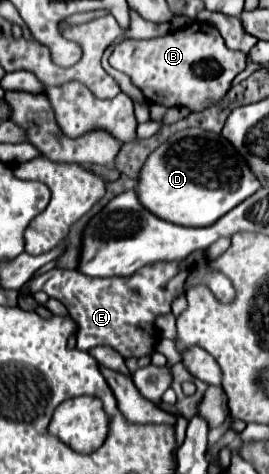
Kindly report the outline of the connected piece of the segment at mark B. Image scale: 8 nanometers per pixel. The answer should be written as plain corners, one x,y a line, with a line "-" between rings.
192,22
192,26
172,30
160,38
122,40
110,56
110,66
128,74
150,104
186,106
192,112
200,112
222,100
234,76
246,68
246,58
228,50
214,26

